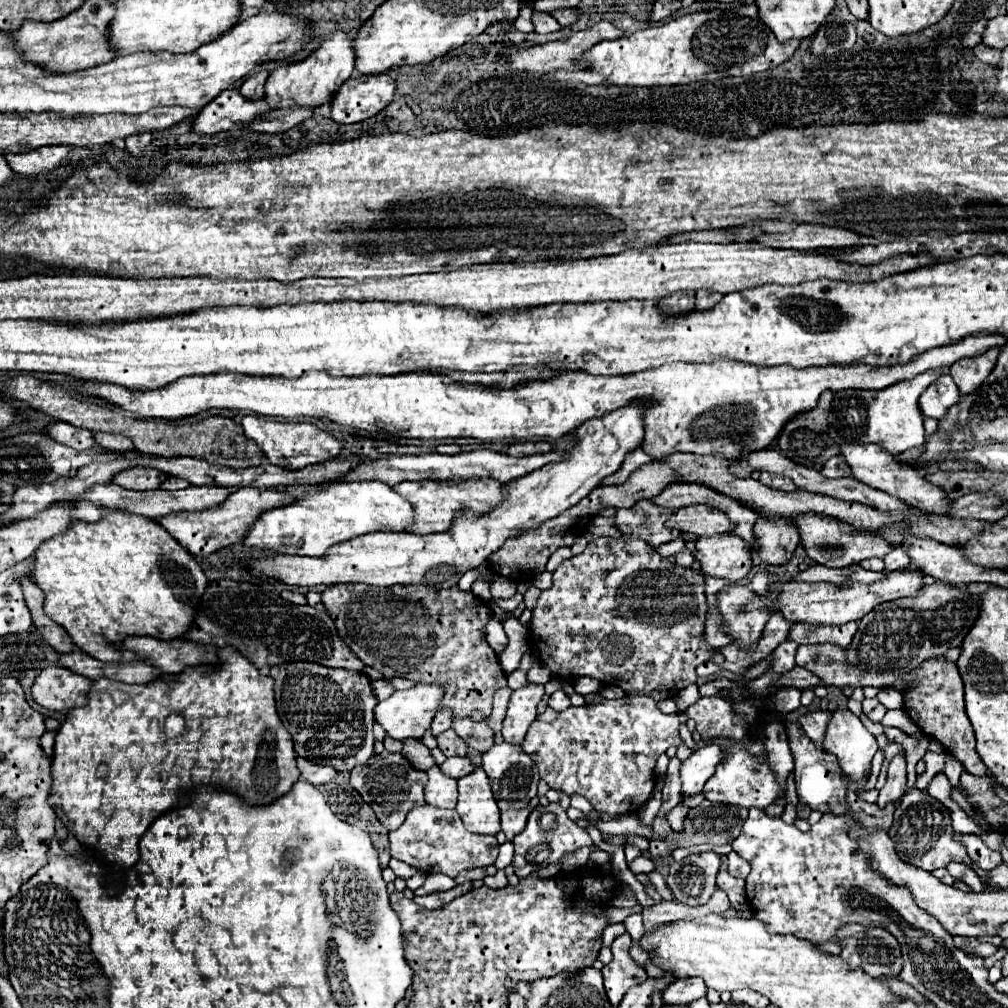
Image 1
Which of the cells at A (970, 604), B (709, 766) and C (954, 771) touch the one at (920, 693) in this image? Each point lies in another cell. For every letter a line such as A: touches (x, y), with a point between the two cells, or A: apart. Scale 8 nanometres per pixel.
A: touches (920, 664)
B: apart
C: touches (957, 759)

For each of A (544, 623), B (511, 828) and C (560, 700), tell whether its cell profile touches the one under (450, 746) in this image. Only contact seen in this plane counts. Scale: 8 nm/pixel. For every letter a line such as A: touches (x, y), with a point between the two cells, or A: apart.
A: apart
B: apart
C: apart

